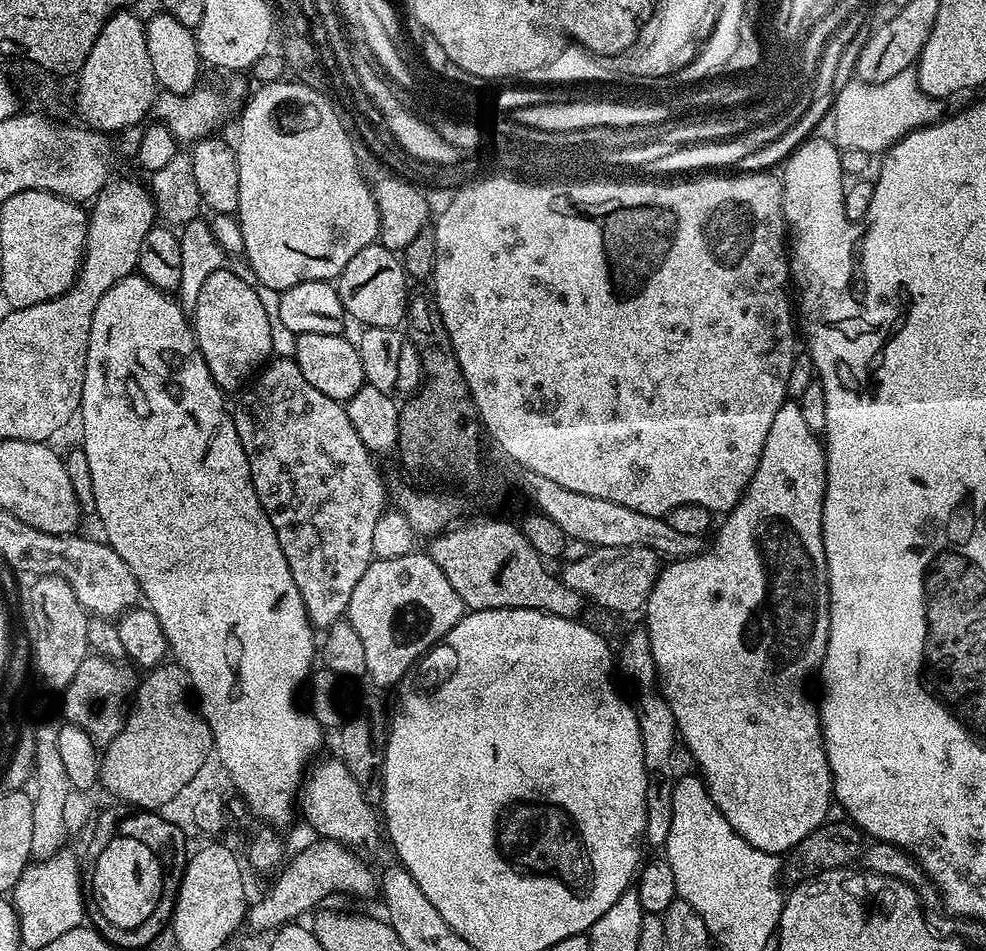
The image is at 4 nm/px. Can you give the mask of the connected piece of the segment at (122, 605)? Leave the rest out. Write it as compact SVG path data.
M72 540L67 541L68 548L72 551L72 557L68 560L68 572L66 578L85 609L91 615L105 618L119 617L121 612L127 612L141 599L140 587L126 562L118 558L118 554L107 544L96 540Z

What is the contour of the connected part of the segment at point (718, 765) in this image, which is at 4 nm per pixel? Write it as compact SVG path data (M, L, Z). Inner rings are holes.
M785 402L778 410L778 414L774 414L774 423L770 425L770 434L766 434L766 446L762 450L762 458L758 462L758 470L754 470L754 478L749 482L748 488L744 491L744 496L734 505L731 512L723 517L724 525L720 528L720 533L716 536L716 541L713 539L710 544L710 550L701 552L698 556L689 556L683 560L673 560L667 566L661 567L660 576L656 579L655 586L652 587L652 593L646 605L646 613L648 612L648 625L646 631L650 638L650 650L654 654L654 662L656 663L656 674L659 683L662 685L663 699L667 700L670 710L676 719L676 731L679 739L688 747L688 752L692 755L692 760L697 764L699 775L704 781L704 786L707 788L710 798L714 802L714 806L718 806L718 810L722 810L722 814L726 818L726 822L730 822L730 826L738 834L742 834L742 838L746 838L746 842L750 842L750 846L754 846L758 850L766 850L773 854L791 853L793 850L799 849L807 836L812 835L812 831L820 827L829 819L828 811L834 808L834 797L832 795L832 771L830 770L830 762L828 755L824 749L824 731L820 725L820 714L814 700L808 697L808 679L817 675L818 669L824 663L824 655L828 646L828 635L830 634L830 594L828 593L828 567L826 566L826 550L822 542L822 508L824 506L824 495L826 494L826 454L821 437L814 431L810 430L809 423L806 422L805 415L802 414L799 403Z

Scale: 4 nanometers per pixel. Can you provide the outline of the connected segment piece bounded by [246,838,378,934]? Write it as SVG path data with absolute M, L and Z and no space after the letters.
M316 838L313 841L313 844L306 845L292 861L289 859L279 869L280 877L273 882L265 896L260 896L253 904L251 901L247 905L247 927L252 927L256 932L275 933L334 892L349 892L352 896L377 895L377 873L372 873L371 866L360 857L363 855L359 851L349 848L347 844L340 844L337 840Z

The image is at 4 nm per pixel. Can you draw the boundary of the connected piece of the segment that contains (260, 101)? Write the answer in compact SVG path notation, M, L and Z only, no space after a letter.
M295 79L272 80L264 84L248 100L248 105L240 112L240 137L234 140L236 157L238 158L238 206L240 207L238 219L242 230L242 242L244 243L243 259L254 270L257 281L277 290L283 290L294 286L303 280L335 281L340 271L366 246L377 243L380 234L380 219L378 218L378 206L374 202L374 194L369 181L364 181L360 173L360 164L356 161L356 148L344 129L338 113L332 109L332 104L323 95L319 88L311 88L297 82Z

